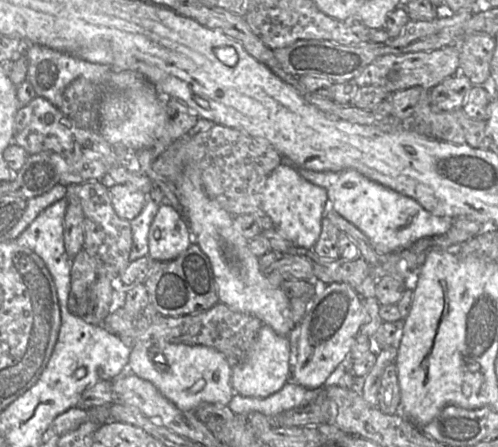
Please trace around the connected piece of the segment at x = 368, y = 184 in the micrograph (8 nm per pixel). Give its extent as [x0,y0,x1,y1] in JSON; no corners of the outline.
[282,156,455,253]

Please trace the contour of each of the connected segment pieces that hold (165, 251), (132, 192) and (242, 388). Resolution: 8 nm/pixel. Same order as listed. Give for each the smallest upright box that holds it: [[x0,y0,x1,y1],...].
[[148,203,194,261],[109,184,148,221],[231,325,292,398]]

